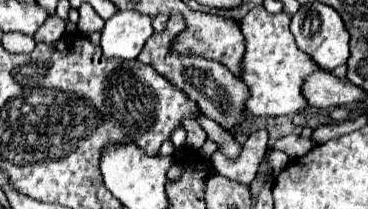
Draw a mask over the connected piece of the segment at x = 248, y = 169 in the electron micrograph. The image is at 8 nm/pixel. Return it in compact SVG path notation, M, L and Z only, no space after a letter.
M257 130L249 136L249 140L243 144L243 152L237 160L227 160L219 150L211 156L211 164L217 168L217 172L233 182L251 184L251 180L257 176L259 164L263 160L263 154L267 150L269 130Z

